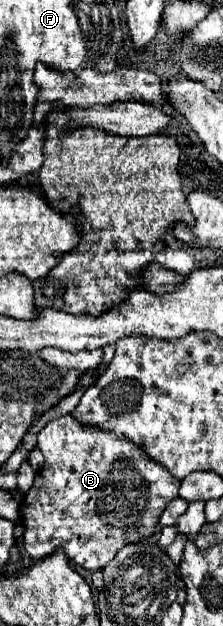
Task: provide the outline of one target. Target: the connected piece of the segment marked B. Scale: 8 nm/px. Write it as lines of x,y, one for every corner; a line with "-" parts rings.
71,414
51,420
45,430
39,432
37,448
43,452
45,464
37,472
37,480
21,506
21,524
25,526
23,548
33,560
43,560
53,552
63,550
69,560
85,570
103,570
123,546
149,538
155,532
165,506
179,496
181,482
165,474
161,464
153,464
141,448
97,428
85,430
85,426
77,426

